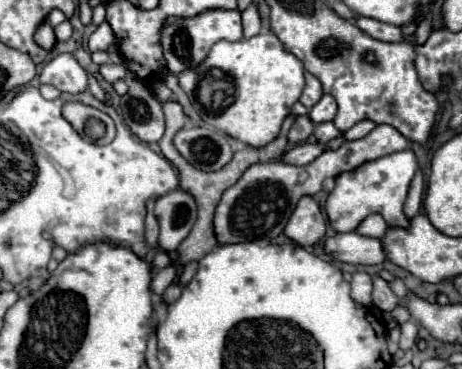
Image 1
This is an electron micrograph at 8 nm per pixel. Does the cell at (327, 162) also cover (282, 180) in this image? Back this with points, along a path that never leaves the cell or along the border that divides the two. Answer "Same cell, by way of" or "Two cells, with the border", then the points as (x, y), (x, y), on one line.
Same cell, by way of (292, 190)

